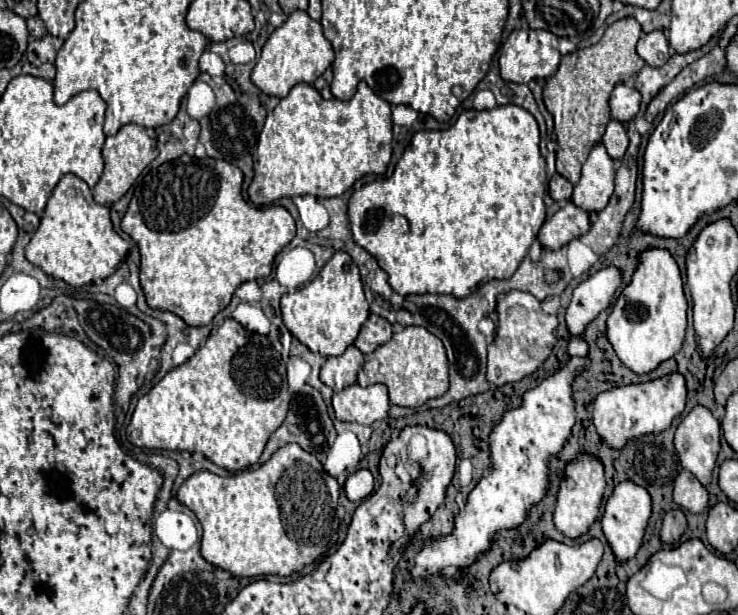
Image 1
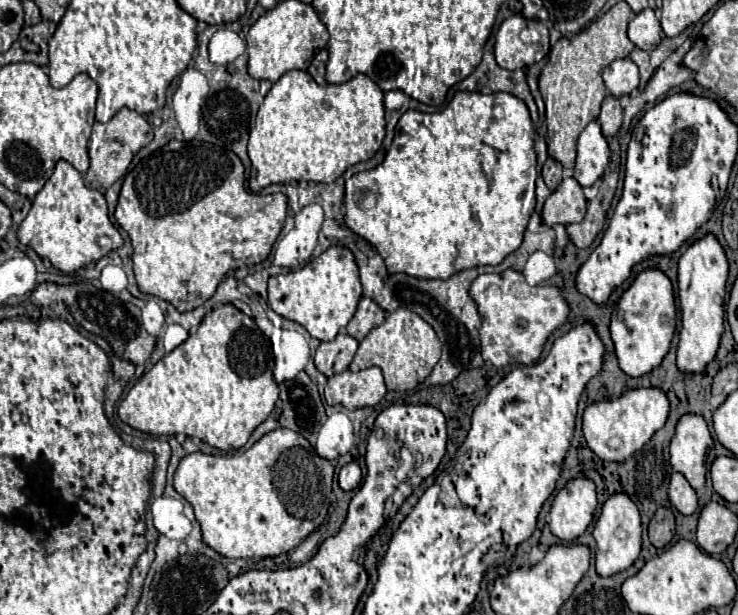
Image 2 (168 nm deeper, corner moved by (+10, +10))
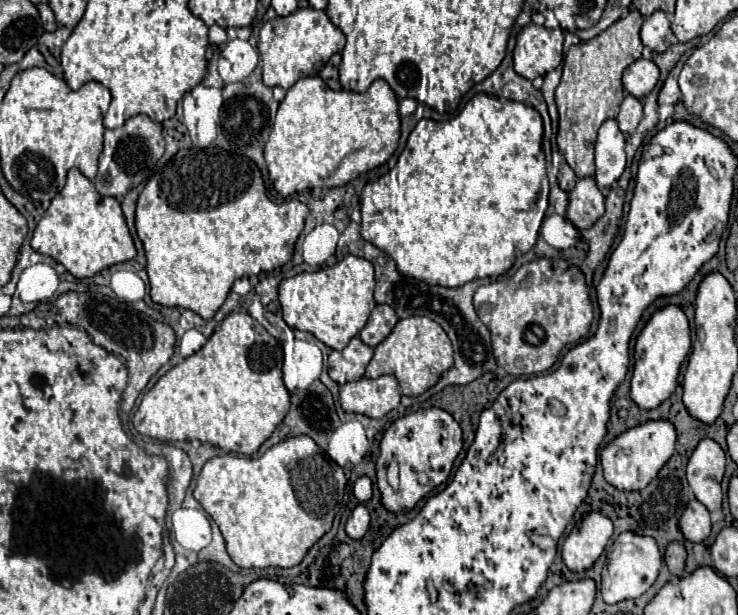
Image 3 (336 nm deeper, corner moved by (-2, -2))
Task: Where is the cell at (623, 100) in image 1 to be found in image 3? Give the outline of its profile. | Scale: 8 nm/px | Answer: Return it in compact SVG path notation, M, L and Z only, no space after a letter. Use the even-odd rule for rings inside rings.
M638 58L624 70L624 90L636 98L646 98L650 90L656 86L660 76L658 66L652 62L652 58Z

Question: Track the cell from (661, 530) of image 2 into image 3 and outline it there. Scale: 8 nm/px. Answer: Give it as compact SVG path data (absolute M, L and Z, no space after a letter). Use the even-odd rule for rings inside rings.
M670 544L666 548L664 562L666 562L668 570L674 576L682 576L684 574L684 564L686 564L686 550L684 550L684 546L682 544Z

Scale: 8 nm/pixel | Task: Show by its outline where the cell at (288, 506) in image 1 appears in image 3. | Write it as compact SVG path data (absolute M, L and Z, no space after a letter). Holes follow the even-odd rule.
M302 434L278 442L258 458L226 454L208 460L196 480L194 498L220 526L228 554L240 568L290 568L296 566L306 556L308 548L332 528L332 520L342 500L340 488L346 488L344 470L310 436Z

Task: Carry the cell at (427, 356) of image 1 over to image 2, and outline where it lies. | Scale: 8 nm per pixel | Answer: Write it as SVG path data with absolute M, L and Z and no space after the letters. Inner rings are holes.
M398 308L380 326L370 330L370 334L358 346L358 352L349 368L357 372L370 366L378 366L384 374L388 390L412 390L420 382L424 382L436 366L436 362L440 360L440 348L442 346L438 342L438 336L428 322L406 308Z

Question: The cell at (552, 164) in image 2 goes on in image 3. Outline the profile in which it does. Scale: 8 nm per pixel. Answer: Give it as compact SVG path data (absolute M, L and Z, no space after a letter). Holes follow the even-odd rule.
M562 164L562 166L560 166L558 184L560 184L560 188L562 188L564 192L570 192L570 190L574 188L574 184L576 184L576 174L574 174L574 170L572 170L568 164Z

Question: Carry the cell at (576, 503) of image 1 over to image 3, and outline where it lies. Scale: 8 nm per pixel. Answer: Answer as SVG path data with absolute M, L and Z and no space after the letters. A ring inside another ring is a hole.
M590 512L580 528L574 528L562 544L562 560L570 572L588 570L606 550L612 538L612 522L600 512Z

